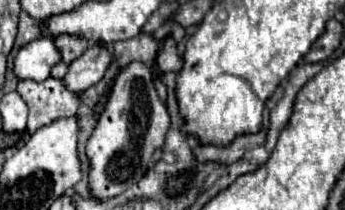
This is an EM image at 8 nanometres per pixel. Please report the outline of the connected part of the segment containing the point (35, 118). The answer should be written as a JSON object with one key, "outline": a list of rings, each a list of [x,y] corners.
{"outline":[[[49,77],[41,83],[23,79],[19,81],[17,91],[29,105],[29,123],[27,123],[29,135],[59,117],[75,115],[81,105],[81,93],[69,91],[65,83],[55,77]]]}

